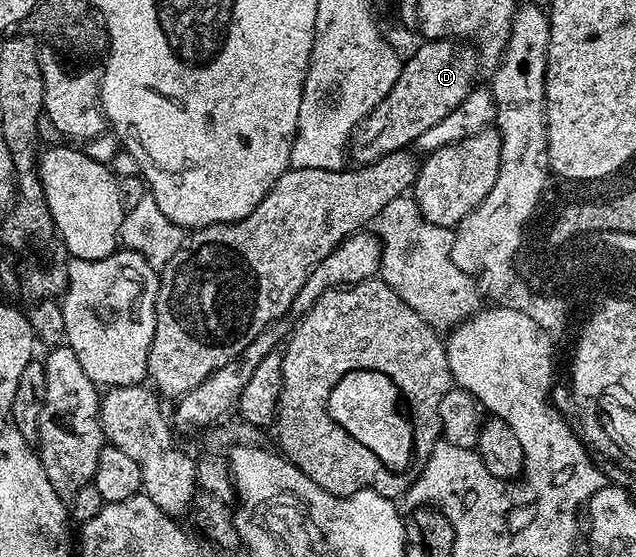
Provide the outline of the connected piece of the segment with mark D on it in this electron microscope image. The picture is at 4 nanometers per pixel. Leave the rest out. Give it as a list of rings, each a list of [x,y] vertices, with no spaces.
[[[427,39],[422,43],[424,45],[411,58],[408,56],[404,60],[401,75],[397,75],[397,83],[393,83],[393,91],[389,91],[389,95],[385,95],[385,99],[377,103],[375,110],[351,134],[349,157],[352,162],[368,165],[393,151],[414,146],[419,137],[429,131],[429,127],[441,123],[441,119],[445,119],[445,115],[449,115],[449,111],[453,111],[453,107],[460,105],[471,93],[475,65],[477,69],[476,58],[472,54],[471,58],[467,53],[458,53],[455,50],[456,42],[451,39]]]

